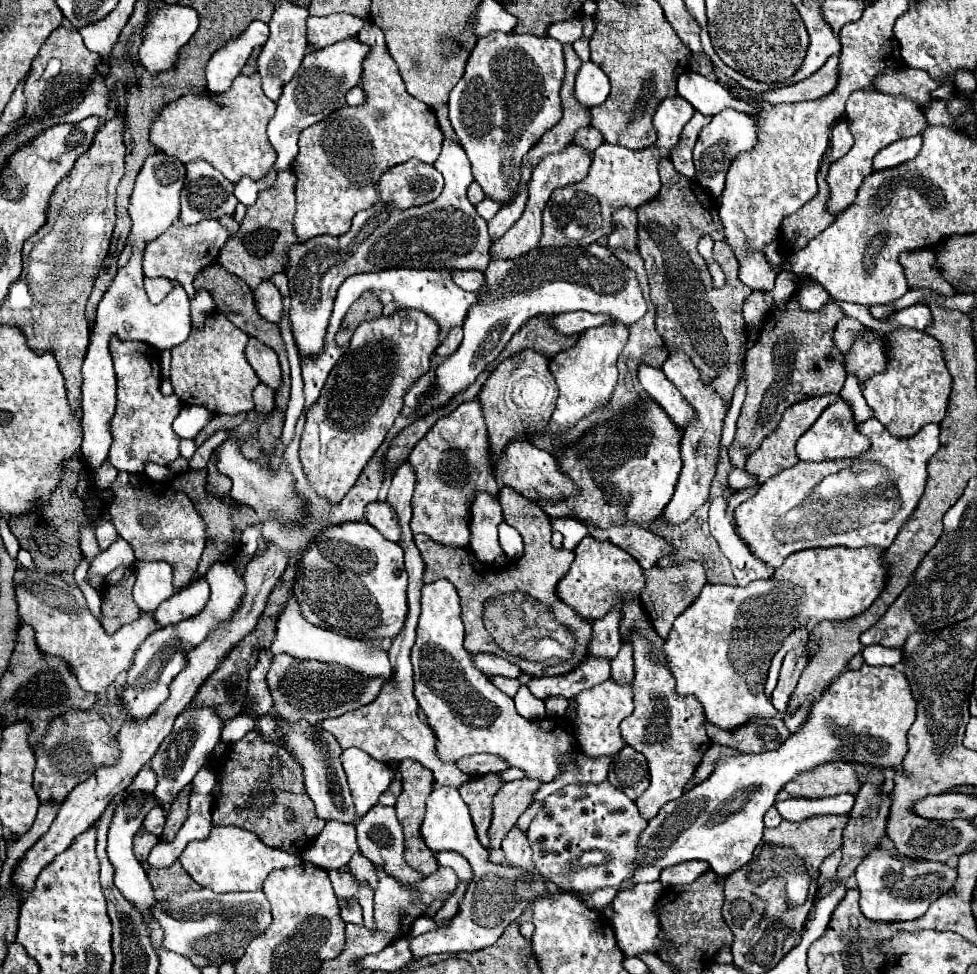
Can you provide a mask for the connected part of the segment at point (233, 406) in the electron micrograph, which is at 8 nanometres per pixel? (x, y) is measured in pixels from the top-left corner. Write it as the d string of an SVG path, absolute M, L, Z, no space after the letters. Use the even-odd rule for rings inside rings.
M224 315L206 317L204 325L196 331L190 331L190 337L172 347L172 363L170 363L170 381L174 385L174 393L186 405L198 405L212 413L238 415L254 409L252 389L260 381L250 363L244 357L244 347L248 343L248 335L234 327Z

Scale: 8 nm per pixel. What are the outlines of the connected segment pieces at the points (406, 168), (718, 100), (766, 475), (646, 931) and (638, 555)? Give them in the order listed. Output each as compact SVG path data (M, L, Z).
M418 159L392 167L378 183L380 199L402 209L434 201L442 193L442 187L442 175L432 165Z
M686 71L678 79L678 95L682 99L686 99L702 115L716 115L727 107L750 115L755 115L758 112L758 108L755 108L751 103L734 99L730 91L717 81L702 77L694 71Z
M818 395L818 397L806 399L806 401L802 401L802 403L798 401L798 403L794 403L794 407L788 407L788 409L782 413L782 419L778 421L778 427L776 427L766 439L762 439L762 445L760 445L756 451L752 451L752 453L746 457L746 473L756 477L756 485L754 485L754 487L748 487L748 489L740 489L740 491L736 491L736 493L732 493L732 495L728 497L728 507L726 507L726 513L728 513L728 515L732 515L732 511L734 511L740 503L744 503L744 501L748 501L750 497L754 497L756 491L758 491L770 477L778 475L780 471L784 471L784 469L788 469L788 467L792 467L792 465L796 465L796 463L800 461L798 455L796 455L796 449L794 449L796 439L798 439L802 433L806 433L806 431L810 429L810 425L814 425L814 421L820 417L820 411L824 411L826 405L830 405L832 401L836 401L836 397L838 397L838 395Z
M660 881L640 883L638 887L632 887L628 891L620 891L614 897L614 901L612 901L614 917L610 919L610 923L612 923L612 929L614 929L616 943L618 943L618 947L624 955L636 957L642 951L656 953L658 947L662 947L662 941L658 939L658 917L654 915L654 903L660 897L658 889L662 889Z
M614 525L610 529L596 529L588 527L590 535L598 541L610 541L618 545L620 549L628 551L642 569L652 569L654 563L658 563L664 555L670 555L674 549L666 539L650 533L644 527L634 525Z

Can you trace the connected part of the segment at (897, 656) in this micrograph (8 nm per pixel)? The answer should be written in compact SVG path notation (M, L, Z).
M868 645L862 649L864 661L868 665L898 665L902 661L902 651L900 649L888 649L882 645Z

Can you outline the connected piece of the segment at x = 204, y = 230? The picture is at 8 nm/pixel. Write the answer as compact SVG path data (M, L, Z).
M208 219L196 225L182 225L174 223L168 229L149 242L143 255L142 268L146 277L166 277L170 281L178 281L186 293L192 297L196 291L192 287L192 281L198 271L208 267L210 263L216 263L218 251L228 241L230 233L218 219Z

